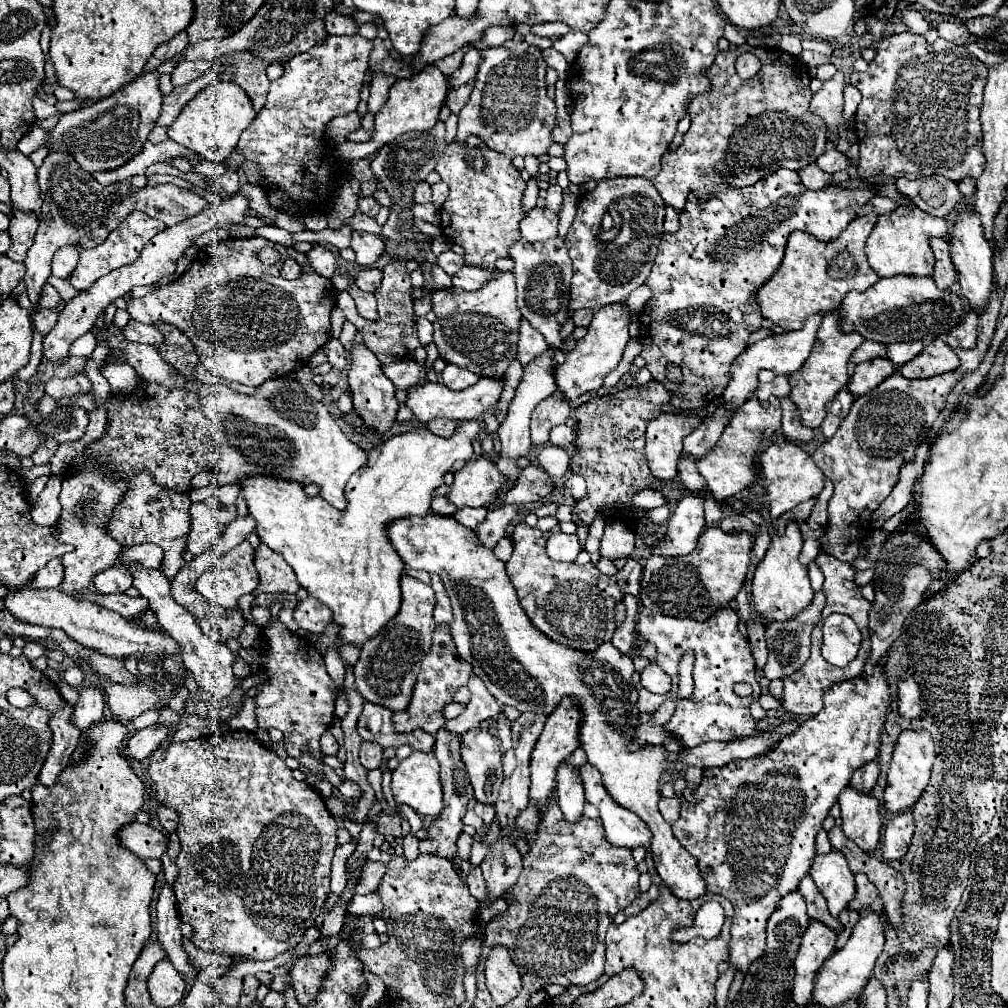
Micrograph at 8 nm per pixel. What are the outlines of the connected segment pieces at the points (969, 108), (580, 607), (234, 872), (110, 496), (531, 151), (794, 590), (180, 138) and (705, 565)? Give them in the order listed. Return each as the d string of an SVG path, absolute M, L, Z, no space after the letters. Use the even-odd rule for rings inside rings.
M911 31L905 33L895 33L895 35L887 35L883 37L877 45L875 45L875 57L869 63L869 69L865 73L851 73L849 79L851 85L855 85L861 91L861 103L859 109L855 113L855 131L857 131L857 139L859 139L859 153L861 153L861 161L859 161L859 177L861 179L873 179L877 175L881 177L891 177L891 179L919 179L919 177L929 177L929 175L943 175L947 179L953 181L961 181L965 177L977 179L983 173L985 167L985 159L981 153L981 123L979 123L979 111L981 111L981 103L983 103L983 89L987 83L987 65L981 63L975 55L969 53L969 49L949 43L945 39L935 39L933 43L929 43L925 37L915 35Z
M519 523L513 531L513 555L507 561L507 575L517 591L519 603L523 607L523 611L529 615L531 623L545 633L549 639L553 639L555 643L567 645L571 649L577 651L595 651L595 647L599 647L599 643L611 641L613 631L615 631L615 605L623 601L623 591L619 589L615 577L607 577L603 573L597 571L597 567L593 563L587 565L575 565L575 563L555 563L547 557L545 553L545 537L539 529L529 527L527 523Z
M225 731L219 735L207 735L201 739L171 743L171 747L167 751L157 749L151 755L149 775L157 787L157 801L163 803L165 807L177 811L181 817L179 827L177 827L177 833L181 839L181 853L177 857L179 877L173 883L173 891L177 897L179 919L183 923L189 923L195 929L195 935L191 937L195 947L199 947L201 951L209 951L209 953L229 955L229 957L235 957L237 961L269 961L289 949L295 949L297 943L303 941L305 931L309 927L317 925L317 917L323 913L325 901L331 895L329 879L331 879L333 851L337 849L337 835L335 835L337 823L335 823L333 815L327 811L323 797L313 787L309 787L305 781L295 781L291 777L291 769L285 765L285 761L279 759L275 751L265 747L255 737L255 733L249 733L249 731Z
M83 467L83 469L79 469L77 475L63 479L63 491L59 497L61 505L63 505L63 513L55 527L59 527L57 535L61 541L75 545L75 551L67 553L63 557L65 579L59 585L59 589L65 593L85 591L89 587L89 583L93 581L93 577L97 575L97 571L113 567L115 559L121 553L121 545L113 537L107 535L105 523L107 523L113 507L121 501L123 493L125 493L125 481L113 479L109 473L97 475L95 471L99 471L99 469ZM81 471L83 471L83 475L81 475Z
M505 41L501 47L487 47L481 51L475 85L465 107L459 111L457 143L469 135L481 137L489 149L507 157L545 155L551 147L551 129L555 127L555 101L547 97L545 83L547 63L539 47L525 41Z
M797 523L787 525L783 535L773 535L773 541L763 557L763 561L755 569L753 577L753 605L755 613L761 621L771 623L771 621L787 621L793 619L799 611L803 611L811 599L813 599L813 589L809 583L807 567L799 563L799 553L803 547L803 535Z
M217 81L207 85L181 109L181 113L169 127L169 137L175 143L197 153L201 159L223 163L233 153L239 135L251 125L255 115L257 113L251 107L251 101L247 99L247 95L243 95L243 89L237 87L237 83Z
M709 527L699 535L697 547L685 557L651 555L643 569L639 601L643 607L669 617L709 619L717 609L729 605L745 583L751 561L751 535L725 535L719 527Z

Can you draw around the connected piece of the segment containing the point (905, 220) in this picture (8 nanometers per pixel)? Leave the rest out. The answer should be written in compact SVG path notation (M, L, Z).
M897 207L893 213L881 215L871 231L865 253L869 267L877 271L879 277L893 275L915 275L915 277L931 277L933 275L933 251L929 247L929 237L947 237L949 225L945 219L929 217L917 207Z

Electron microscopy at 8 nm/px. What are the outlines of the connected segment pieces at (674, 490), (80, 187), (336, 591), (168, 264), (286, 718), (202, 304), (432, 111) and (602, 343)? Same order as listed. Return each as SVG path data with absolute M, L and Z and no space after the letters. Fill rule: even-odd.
M651 381L649 385L623 389L615 395L605 395L579 405L575 411L577 421L577 437L575 437L575 451L571 457L569 469L579 473L587 483L587 495L579 499L573 507L577 513L577 523L591 525L601 507L613 509L617 513L609 513L607 519L623 521L629 529L637 535L647 537L659 531L655 523L643 523L647 511L641 507L633 507L633 495L641 489L657 489L663 493L667 503L677 503L683 497L683 485L679 479L661 481L655 479L647 467L645 459L645 427L651 419L655 419L663 405L671 401L671 393L659 383Z
M49 153L43 159L43 165L37 169L39 177L39 187L41 187L41 219L39 219L39 229L35 235L35 243L27 253L25 259L25 283L27 283L27 295L31 303L39 303L39 293L43 285L47 283L47 277L51 275L51 259L55 251L63 245L77 245L77 241L99 227L101 217L103 217L103 205L105 205L105 195L103 195L103 185L95 181L95 177L79 167L75 159L67 153Z
M465 421L461 427L457 427L451 439L437 437L427 427L413 429L387 439L383 447L369 451L367 463L349 479L347 507L343 511L329 507L329 503L323 501L321 497L309 497L303 485L287 479L275 479L269 475L249 475L247 479L239 481L241 493L249 507L249 515L257 521L255 531L261 543L281 553L295 571L299 585L305 587L309 595L313 595L333 611L333 621L341 625L339 637L343 643L353 643L361 647L365 641L375 637L385 627L385 623L393 619L395 613L399 611L401 607L399 579L405 569L405 563L397 555L391 541L387 539L387 523L401 517L427 515L433 491L439 485L443 485L443 477L447 475L449 467L459 459L469 461L475 455L471 439L475 439L477 435L479 421Z
M235 195L229 197L227 201L223 201L221 205L209 205L205 207L201 213L197 213L191 219L185 219L183 223L175 225L175 227L167 227L165 231L161 231L159 235L155 235L141 251L139 259L133 261L131 265L119 267L115 271L111 271L109 275L103 275L99 281L95 281L87 291L81 291L73 301L69 301L65 305L65 309L59 313L57 325L51 329L49 335L45 335L43 339L43 355L47 357L47 361L51 363L63 363L69 355L69 347L75 339L79 339L81 335L85 335L97 321L97 315L117 297L125 297L135 285L151 285L161 281L163 277L169 277L175 271L175 263L177 259L183 257L185 249L193 245L193 239L199 237L201 233L213 229L213 227L229 227L231 223L241 223L243 221L243 213L247 209L247 199L243 195Z
M273 619L263 629L263 639L267 641L267 673L271 679L269 683L257 687L257 723L261 729L275 727L285 735L285 749L289 757L299 759L301 755L309 753L323 761L319 737L333 723L337 699L337 687L325 669L325 661L311 641L287 631L279 619Z
M249 237L249 239L227 239L227 241L221 241L217 245L209 245L209 247L203 247L199 249L197 257L193 259L191 267L173 283L167 283L167 285L161 285L157 289L153 289L151 293L147 293L145 297L139 297L139 299L129 299L127 301L127 311L131 315L131 319L139 321L139 323L147 323L147 325L153 325L153 323L169 323L173 327L177 327L183 335L187 335L187 339L193 343L201 363L207 367L209 373L217 375L217 377L223 377L227 381L237 381L237 383L243 383L243 385L249 385L249 387L257 387L261 385L263 381L267 379L275 379L275 377L283 377L287 373L297 373L301 367L305 367L311 359L311 355L315 351L319 351L331 337L331 309L335 307L335 301L337 301L337 289L333 287L331 279L325 279L321 275L317 275L313 271L313 267L309 265L307 261L307 255L305 253L297 253L293 247L285 247L285 245L279 245L279 243L271 243L263 237ZM263 247L275 247L281 255L281 259L275 263L275 265L263 265L259 259L257 259L257 253L259 249ZM287 259L295 259L301 267L303 267L303 273L299 279L293 279L293 281L287 281L281 277L281 267Z
M429 65L425 67L421 73L409 77L409 79L399 79L391 91L389 91L389 99L387 103L381 107L379 115L375 115L375 135L373 139L365 143L356 143L346 140L337 147L337 157L343 161L353 161L353 159L363 159L375 151L379 151L385 143L395 141L397 137L401 137L407 131L429 131L439 117L439 111L443 107L447 95L447 79L445 75Z
M615 303L615 307L601 307L595 313L591 325L587 327L587 335L581 341L577 341L571 353L567 353L567 361L555 369L555 381L557 381L559 395L573 401L583 393L597 391L601 387L603 377L609 371L613 371L623 357L623 349L629 341L631 315L633 311L629 309L627 303Z

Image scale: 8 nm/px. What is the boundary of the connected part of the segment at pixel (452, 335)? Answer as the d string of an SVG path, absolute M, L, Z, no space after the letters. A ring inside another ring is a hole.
M497 271L495 279L489 281L481 291L463 291L457 287L439 289L433 293L433 311L437 313L435 327L435 345L439 355L453 365L467 367L479 377L503 377L511 361L517 357L517 339L519 339L519 321L521 311L515 303L515 277L511 271Z

